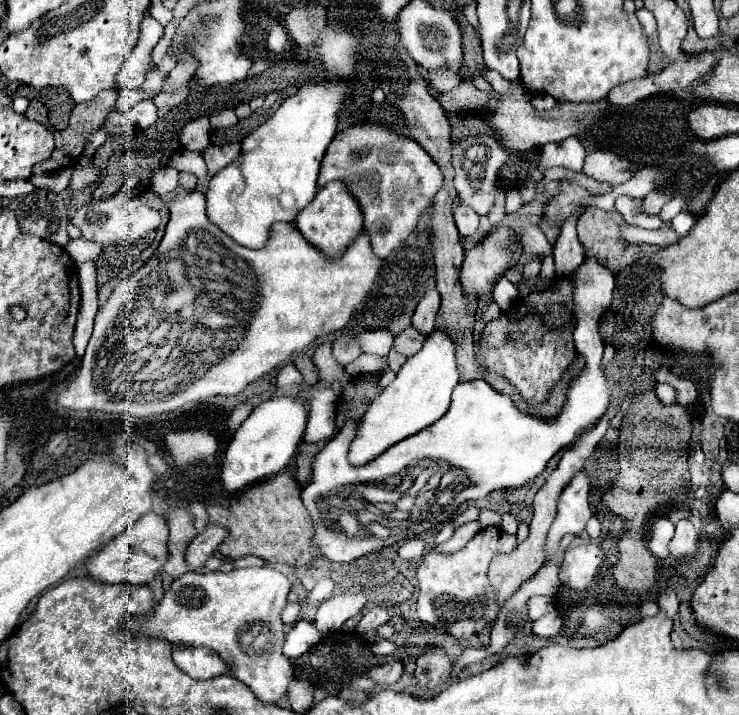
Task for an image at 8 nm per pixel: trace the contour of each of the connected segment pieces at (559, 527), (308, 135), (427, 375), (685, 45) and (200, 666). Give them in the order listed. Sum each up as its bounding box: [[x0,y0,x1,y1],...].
[[546,471,592,555],[206,27,358,248],[350,327,460,465],[682,35,720,53],[174,649,230,679]]

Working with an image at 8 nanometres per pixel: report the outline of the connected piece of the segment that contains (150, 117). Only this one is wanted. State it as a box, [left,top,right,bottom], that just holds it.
[128,101,158,129]

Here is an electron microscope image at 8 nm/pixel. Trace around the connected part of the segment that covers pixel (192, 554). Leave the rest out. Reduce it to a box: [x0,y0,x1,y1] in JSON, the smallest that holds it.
[186,525,228,573]

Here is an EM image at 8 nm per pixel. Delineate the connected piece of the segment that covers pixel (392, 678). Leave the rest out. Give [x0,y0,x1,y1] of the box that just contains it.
[368,661,402,687]

